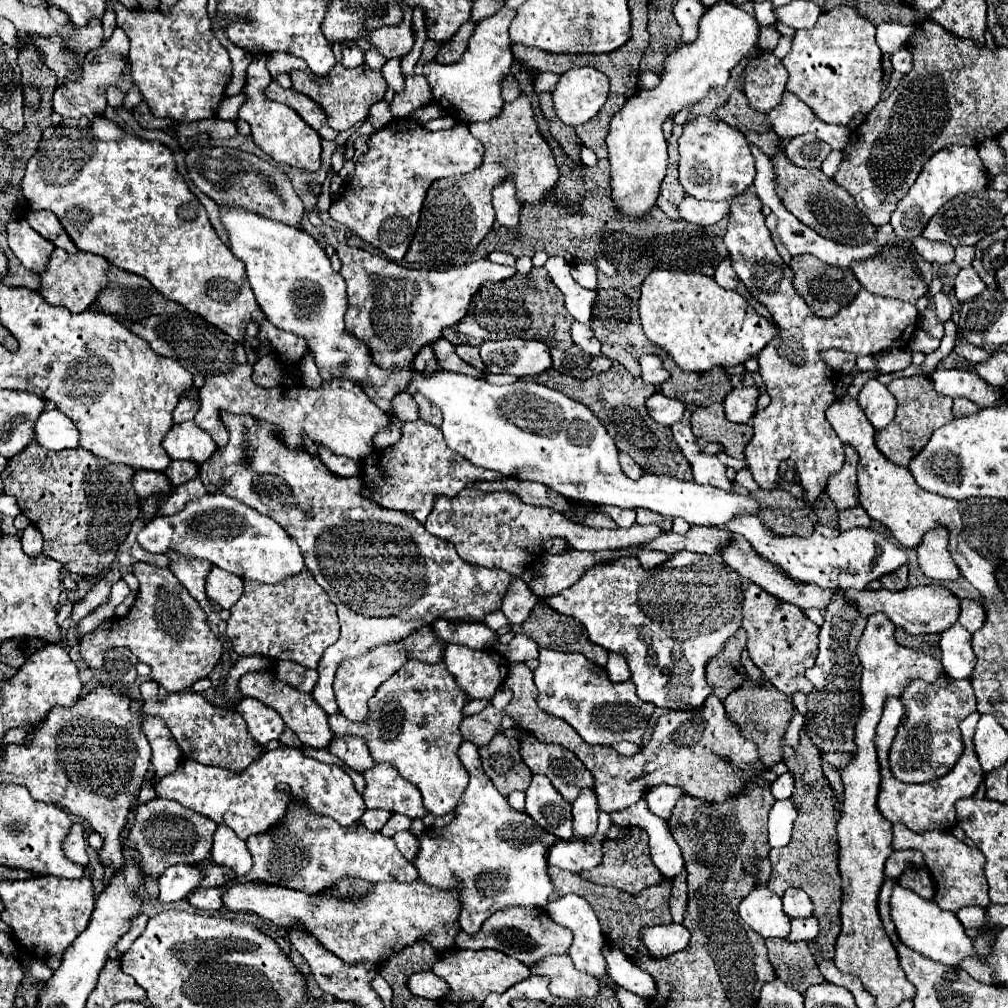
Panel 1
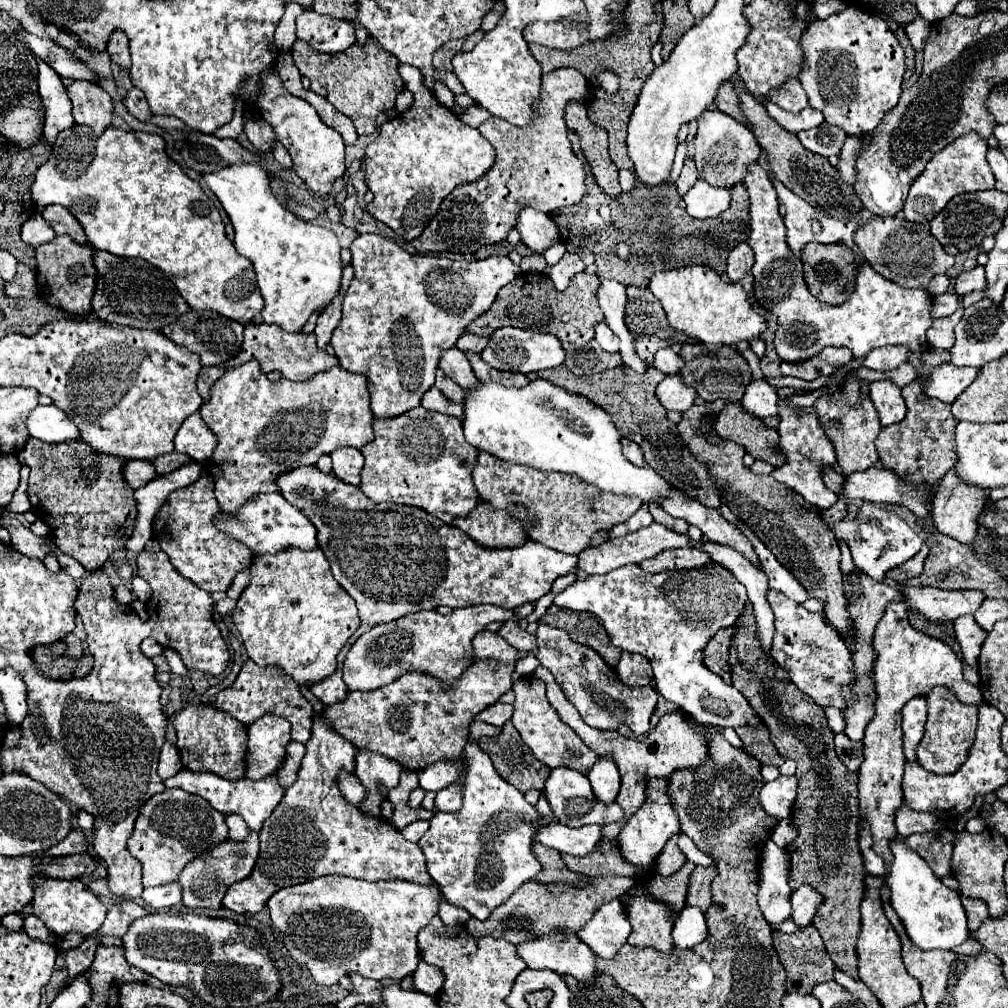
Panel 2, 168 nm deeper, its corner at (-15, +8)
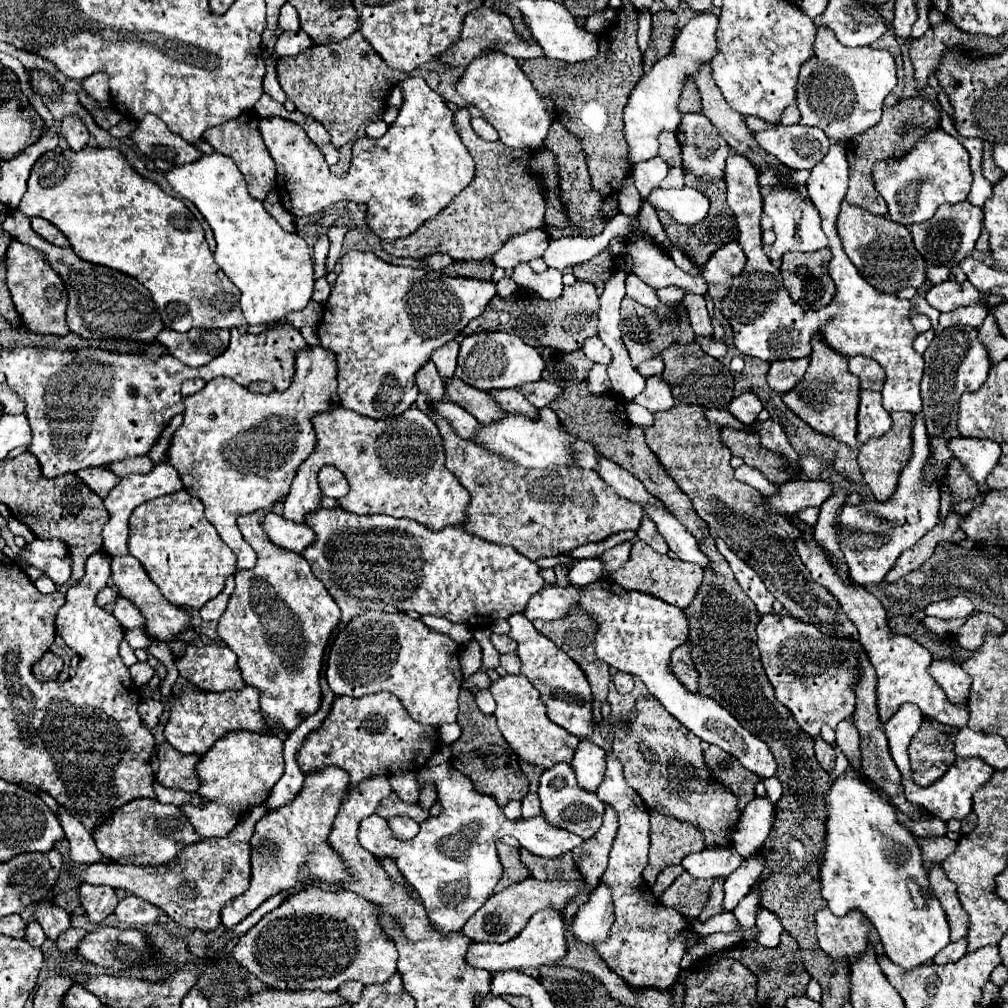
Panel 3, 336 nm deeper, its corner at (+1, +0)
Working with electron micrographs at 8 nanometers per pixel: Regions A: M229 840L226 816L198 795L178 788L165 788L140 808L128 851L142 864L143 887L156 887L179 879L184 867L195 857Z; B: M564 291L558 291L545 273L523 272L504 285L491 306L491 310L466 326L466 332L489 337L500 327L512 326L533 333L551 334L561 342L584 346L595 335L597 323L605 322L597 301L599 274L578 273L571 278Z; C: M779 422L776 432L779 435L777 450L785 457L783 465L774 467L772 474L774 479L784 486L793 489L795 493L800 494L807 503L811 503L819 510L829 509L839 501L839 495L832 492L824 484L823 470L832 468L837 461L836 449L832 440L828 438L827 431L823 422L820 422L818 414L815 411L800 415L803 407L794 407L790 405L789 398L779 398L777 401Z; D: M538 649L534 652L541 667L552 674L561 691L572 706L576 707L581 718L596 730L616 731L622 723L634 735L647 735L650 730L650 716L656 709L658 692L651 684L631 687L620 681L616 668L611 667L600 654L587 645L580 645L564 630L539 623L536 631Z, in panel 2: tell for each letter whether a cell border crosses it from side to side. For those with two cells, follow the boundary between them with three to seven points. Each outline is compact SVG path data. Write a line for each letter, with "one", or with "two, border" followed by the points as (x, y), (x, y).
A: one
B: one
C: one
D: one

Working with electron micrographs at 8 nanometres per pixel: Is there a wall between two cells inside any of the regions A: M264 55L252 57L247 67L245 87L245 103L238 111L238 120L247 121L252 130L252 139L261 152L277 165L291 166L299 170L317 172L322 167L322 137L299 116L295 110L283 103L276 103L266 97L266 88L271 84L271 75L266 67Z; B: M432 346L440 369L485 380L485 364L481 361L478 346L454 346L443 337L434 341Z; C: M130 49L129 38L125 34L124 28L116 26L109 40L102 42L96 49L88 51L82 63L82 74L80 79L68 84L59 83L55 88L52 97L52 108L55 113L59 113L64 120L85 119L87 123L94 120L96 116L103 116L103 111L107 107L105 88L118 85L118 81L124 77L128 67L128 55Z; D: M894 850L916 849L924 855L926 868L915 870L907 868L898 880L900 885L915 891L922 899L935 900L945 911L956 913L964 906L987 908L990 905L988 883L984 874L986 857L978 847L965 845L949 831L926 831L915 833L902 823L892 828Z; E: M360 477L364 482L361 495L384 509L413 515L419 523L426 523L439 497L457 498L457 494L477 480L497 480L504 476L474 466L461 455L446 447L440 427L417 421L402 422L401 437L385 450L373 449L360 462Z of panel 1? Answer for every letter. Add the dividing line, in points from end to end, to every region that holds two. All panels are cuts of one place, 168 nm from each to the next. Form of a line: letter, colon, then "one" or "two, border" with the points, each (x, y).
A: one
B: two, border (454, 346), (454, 351), (466, 362), (484, 370)
C: one
D: two, border (926, 868), (933, 881), (933, 899)
E: one

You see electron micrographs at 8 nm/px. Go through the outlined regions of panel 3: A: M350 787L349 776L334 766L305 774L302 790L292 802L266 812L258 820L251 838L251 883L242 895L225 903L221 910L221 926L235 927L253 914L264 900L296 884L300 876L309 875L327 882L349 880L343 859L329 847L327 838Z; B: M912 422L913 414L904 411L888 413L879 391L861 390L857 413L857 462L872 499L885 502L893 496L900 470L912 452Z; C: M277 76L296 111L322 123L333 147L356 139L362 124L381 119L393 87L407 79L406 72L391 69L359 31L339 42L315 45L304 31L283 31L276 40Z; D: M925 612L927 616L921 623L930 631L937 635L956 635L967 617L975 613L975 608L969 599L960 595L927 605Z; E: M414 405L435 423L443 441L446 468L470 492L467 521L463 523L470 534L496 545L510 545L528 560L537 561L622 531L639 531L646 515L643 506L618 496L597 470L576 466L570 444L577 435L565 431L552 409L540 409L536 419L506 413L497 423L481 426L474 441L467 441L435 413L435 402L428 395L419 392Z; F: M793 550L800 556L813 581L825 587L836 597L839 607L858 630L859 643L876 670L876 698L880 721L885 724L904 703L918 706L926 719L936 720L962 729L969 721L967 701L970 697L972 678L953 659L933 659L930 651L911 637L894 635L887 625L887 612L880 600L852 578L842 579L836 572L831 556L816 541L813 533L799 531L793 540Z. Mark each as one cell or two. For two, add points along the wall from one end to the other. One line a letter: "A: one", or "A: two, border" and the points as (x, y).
A: one
B: two, border (891, 413), (892, 424), (885, 433), (859, 444)
C: two, border (312, 43), (296, 54), (279, 56), (277, 58)
D: two, border (927, 616), (947, 618), (966, 618)
E: two, border (473, 441), (487, 450), (510, 458), (523, 466), (539, 468), (547, 466), (575, 466)
F: two, border (933, 659), (928, 664), (928, 674), (950, 702), (966, 706)

